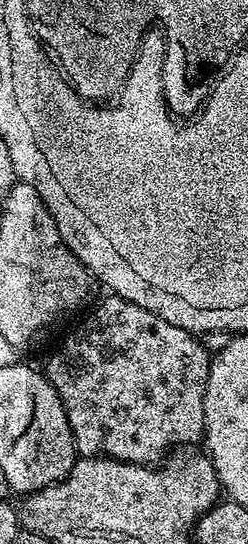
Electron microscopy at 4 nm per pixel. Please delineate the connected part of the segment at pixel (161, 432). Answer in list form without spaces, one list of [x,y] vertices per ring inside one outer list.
[[[107,296],[84,318],[84,323],[77,328],[73,334],[68,334],[64,338],[64,343],[53,352],[48,358],[48,363],[42,366],[48,383],[58,392],[62,400],[62,408],[68,417],[72,439],[76,445],[77,455],[80,456],[104,456],[117,458],[120,462],[138,462],[141,464],[156,464],[165,457],[164,449],[167,446],[180,448],[185,444],[196,444],[204,437],[204,397],[206,396],[206,380],[208,379],[208,363],[210,355],[208,349],[204,347],[203,341],[189,330],[178,328],[162,316],[154,316],[154,312],[146,312],[146,308],[138,308],[125,298]]]

